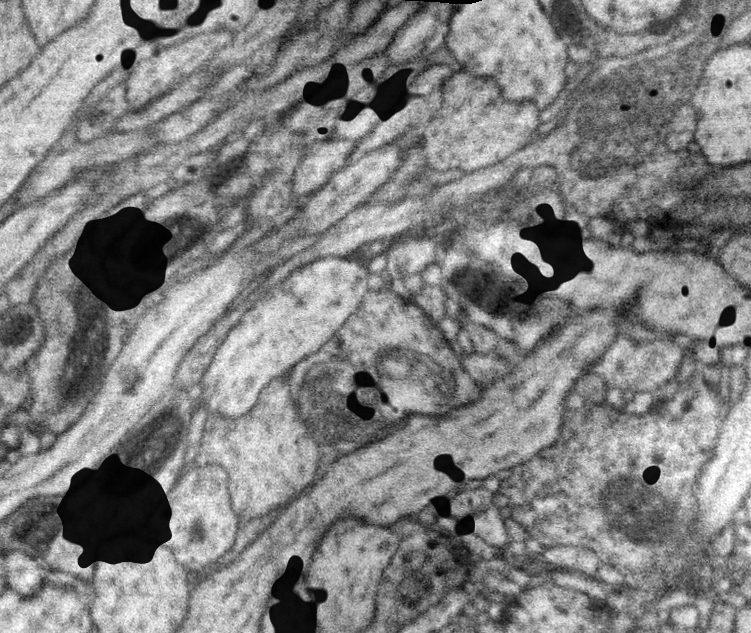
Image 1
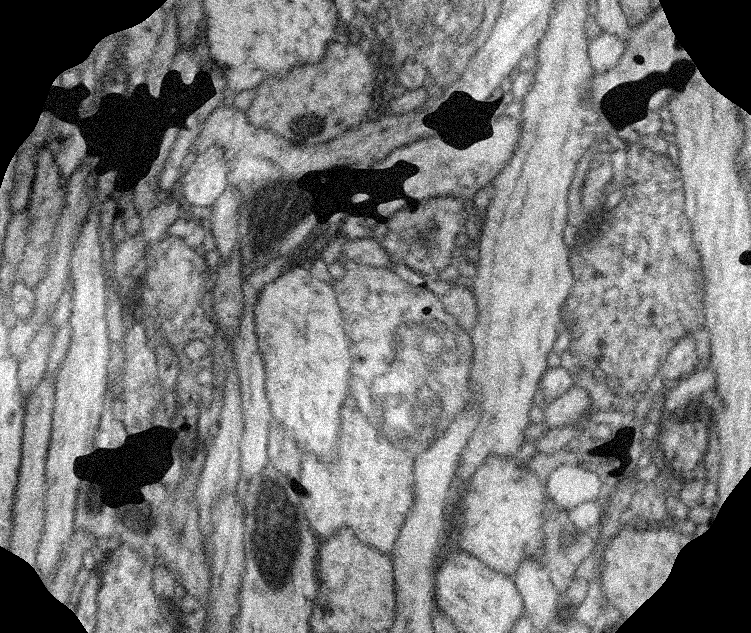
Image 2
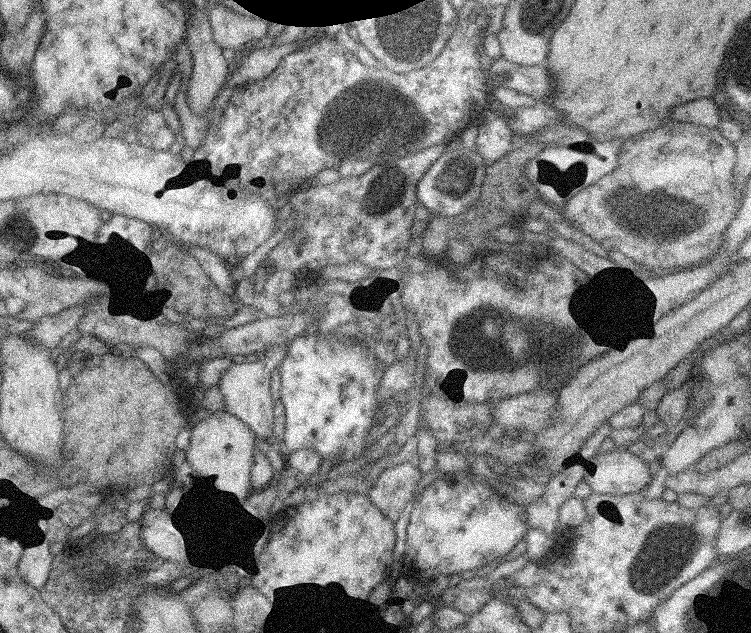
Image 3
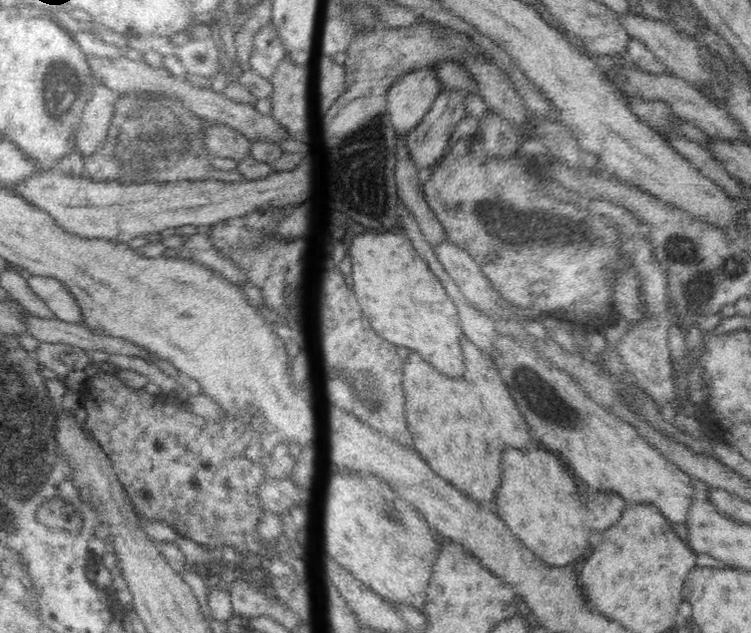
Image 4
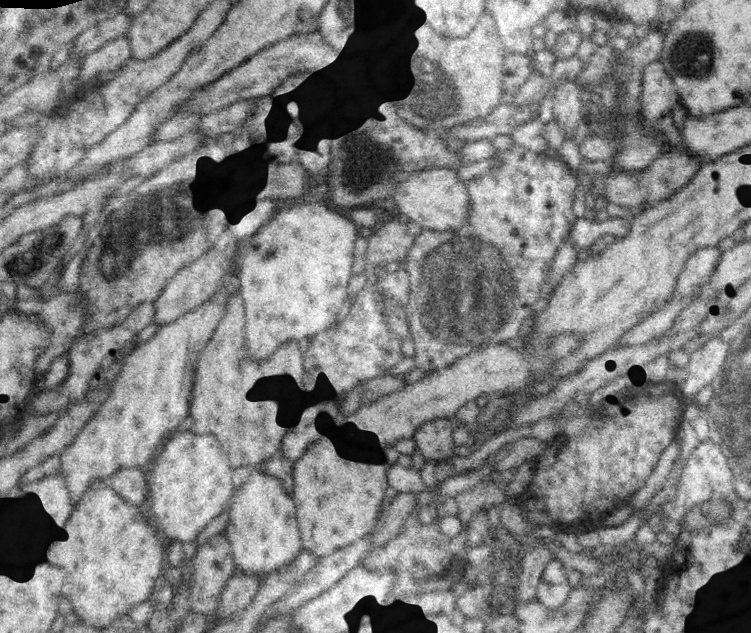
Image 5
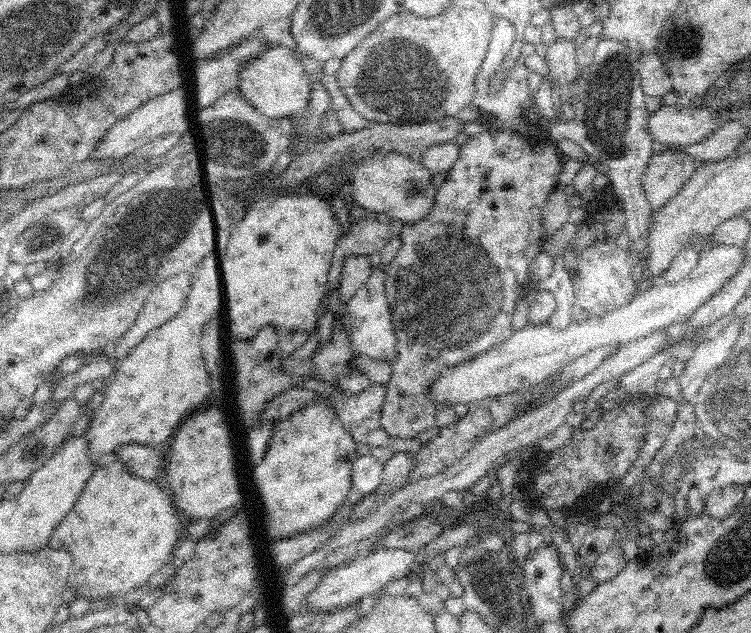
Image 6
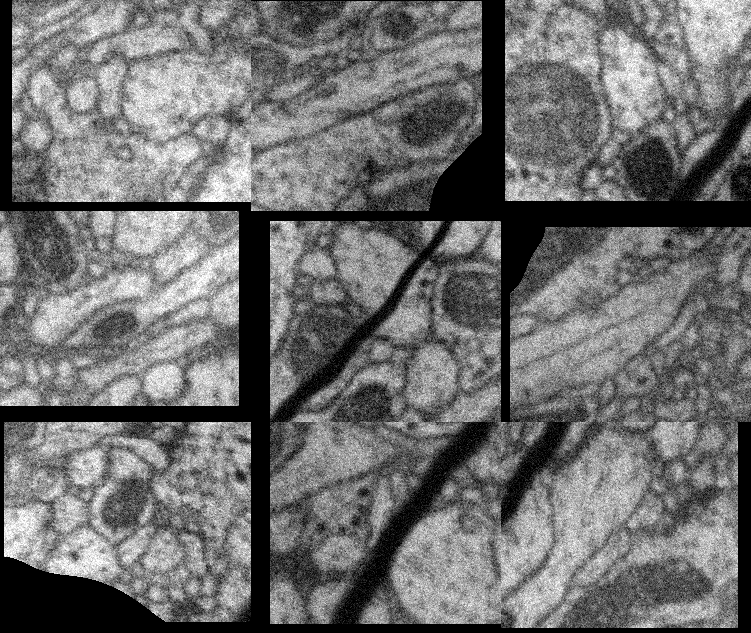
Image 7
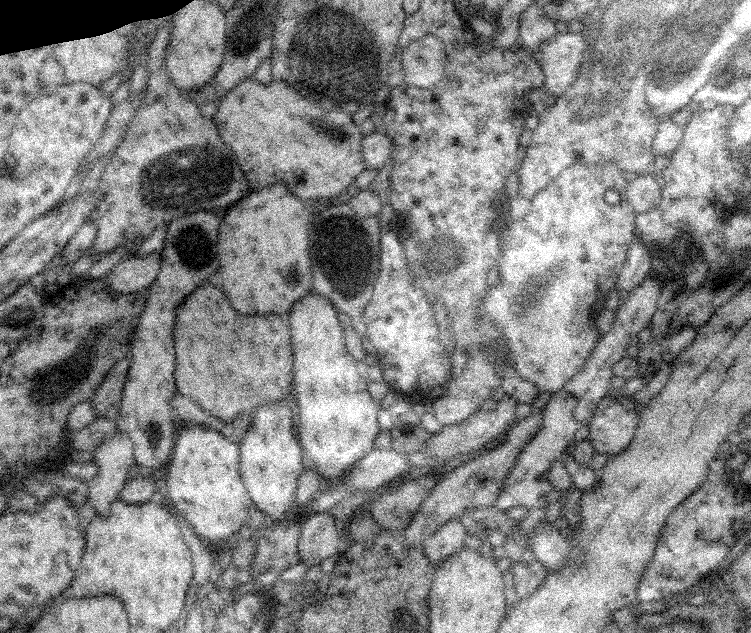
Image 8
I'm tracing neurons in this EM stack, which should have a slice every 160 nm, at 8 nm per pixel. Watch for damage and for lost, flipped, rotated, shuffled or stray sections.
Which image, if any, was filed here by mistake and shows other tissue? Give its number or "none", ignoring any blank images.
3

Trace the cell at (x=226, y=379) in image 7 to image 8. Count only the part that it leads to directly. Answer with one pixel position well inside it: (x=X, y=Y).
(x=339, y=422)

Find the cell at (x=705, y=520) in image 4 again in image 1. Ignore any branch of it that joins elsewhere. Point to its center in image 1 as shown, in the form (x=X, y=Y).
(x=24, y=575)

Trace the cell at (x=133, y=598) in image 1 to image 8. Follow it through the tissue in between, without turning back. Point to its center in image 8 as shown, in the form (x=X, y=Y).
(x=140, y=554)

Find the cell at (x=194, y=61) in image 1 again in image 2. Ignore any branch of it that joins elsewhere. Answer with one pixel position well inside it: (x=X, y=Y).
(x=46, y=203)

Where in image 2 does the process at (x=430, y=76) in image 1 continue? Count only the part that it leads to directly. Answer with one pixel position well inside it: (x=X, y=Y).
(x=223, y=218)

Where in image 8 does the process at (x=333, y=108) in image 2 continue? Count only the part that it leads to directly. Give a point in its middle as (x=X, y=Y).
(x=334, y=45)

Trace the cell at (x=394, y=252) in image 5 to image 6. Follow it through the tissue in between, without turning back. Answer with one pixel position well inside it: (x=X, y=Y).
(x=368, y=237)

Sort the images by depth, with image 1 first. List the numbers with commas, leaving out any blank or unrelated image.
1, 2, 4, 5, 6, 7, 8

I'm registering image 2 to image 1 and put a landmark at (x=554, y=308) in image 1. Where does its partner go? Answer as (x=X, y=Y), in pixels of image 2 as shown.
(x=496, y=183)

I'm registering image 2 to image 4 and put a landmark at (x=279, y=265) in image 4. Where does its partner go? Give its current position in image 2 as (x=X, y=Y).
(x=447, y=188)

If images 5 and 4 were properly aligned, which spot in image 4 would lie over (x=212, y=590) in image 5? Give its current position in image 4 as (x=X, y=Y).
(x=536, y=611)

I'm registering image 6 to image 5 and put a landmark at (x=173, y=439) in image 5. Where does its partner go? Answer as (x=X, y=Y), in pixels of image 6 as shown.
(x=199, y=433)

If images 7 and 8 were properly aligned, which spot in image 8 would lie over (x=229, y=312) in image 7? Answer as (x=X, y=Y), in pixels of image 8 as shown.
(x=370, y=547)

